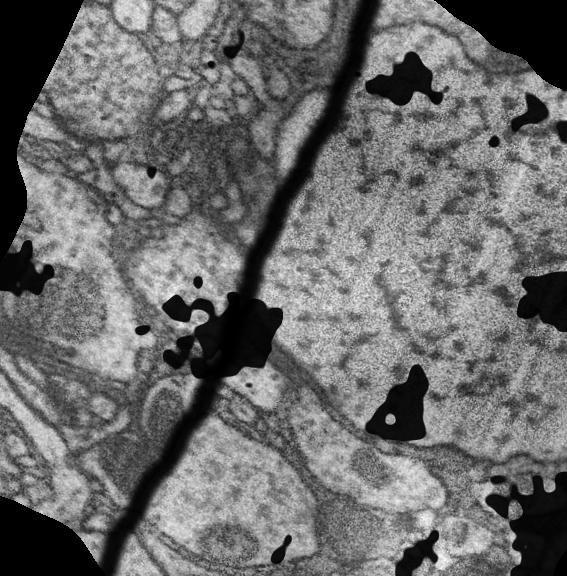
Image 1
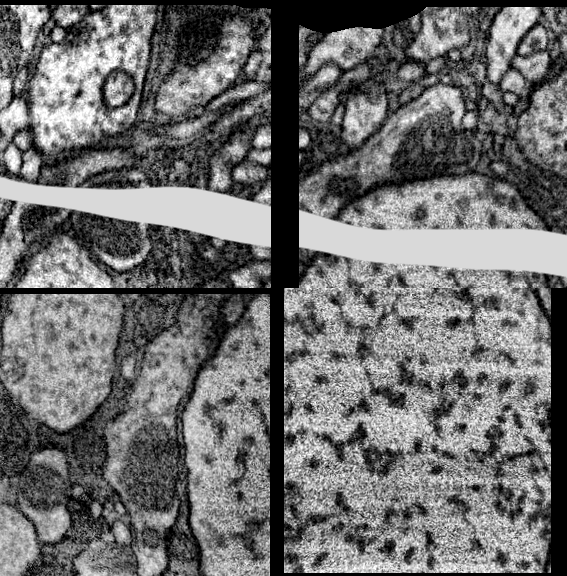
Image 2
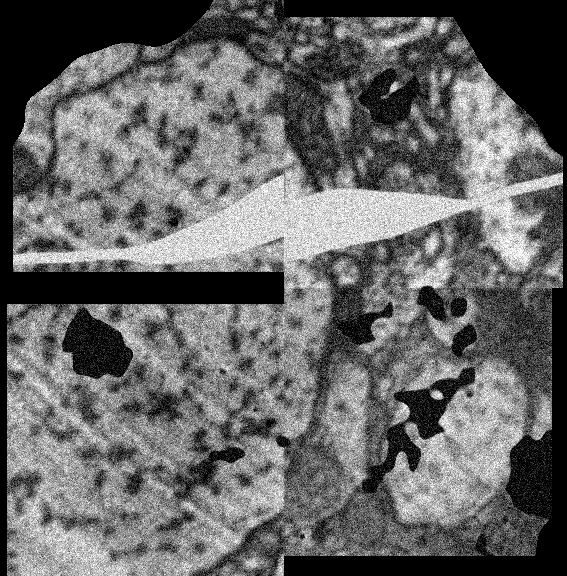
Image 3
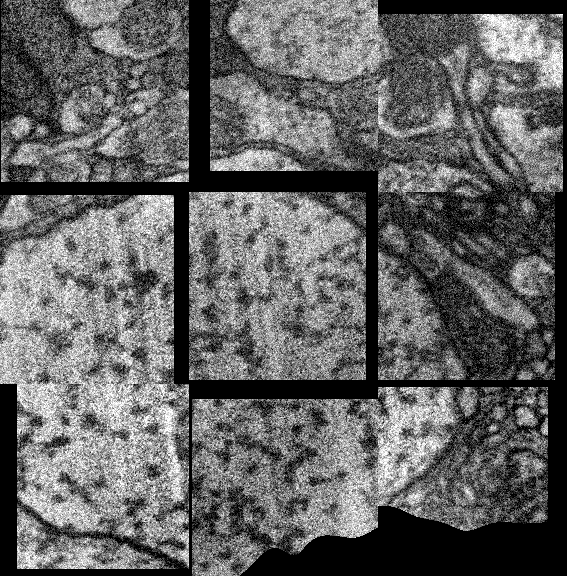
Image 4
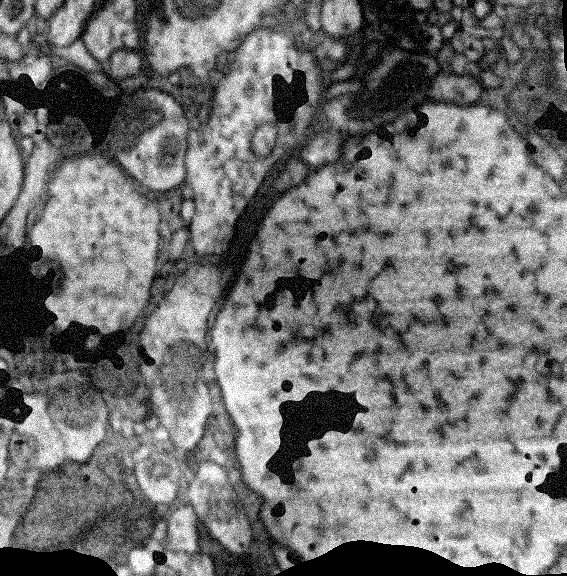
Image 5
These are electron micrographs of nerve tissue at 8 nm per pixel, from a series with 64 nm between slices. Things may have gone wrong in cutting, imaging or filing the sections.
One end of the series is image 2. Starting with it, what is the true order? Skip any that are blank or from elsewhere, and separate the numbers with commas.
2, 4, 3, 5, 1

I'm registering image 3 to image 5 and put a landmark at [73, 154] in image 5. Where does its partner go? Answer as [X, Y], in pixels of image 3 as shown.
[526, 374]

